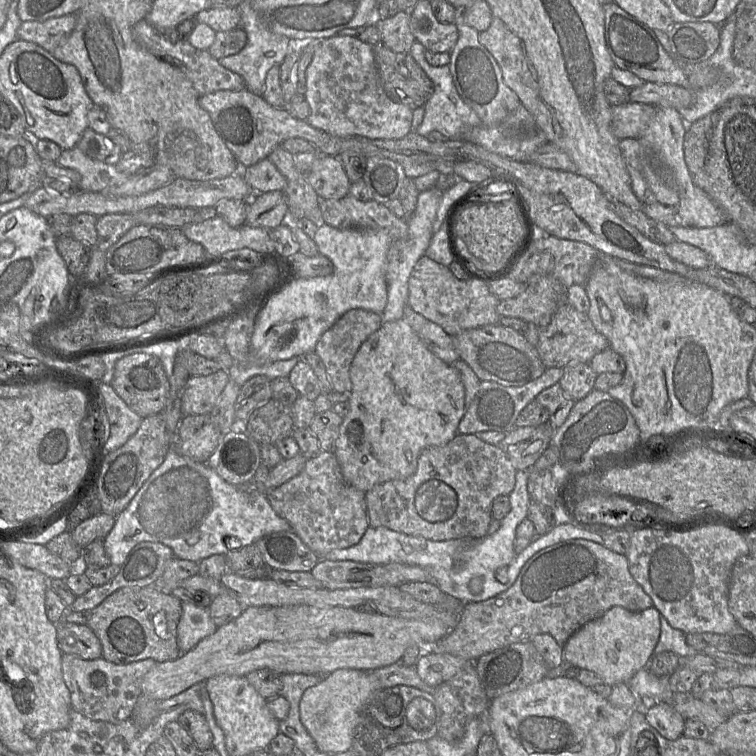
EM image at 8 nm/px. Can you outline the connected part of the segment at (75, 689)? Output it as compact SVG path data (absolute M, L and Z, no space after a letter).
M62 654L61 657L62 675L70 692L72 708L88 719L110 723L118 723L131 717L142 694L142 679L155 664L152 659L114 664L102 657L95 660L84 660L74 654Z

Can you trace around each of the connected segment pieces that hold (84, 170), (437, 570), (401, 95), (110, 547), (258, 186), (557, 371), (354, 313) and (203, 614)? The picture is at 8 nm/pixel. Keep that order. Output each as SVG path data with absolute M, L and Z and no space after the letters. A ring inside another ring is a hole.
M78 147L62 150L57 163L79 172L81 181L78 187L87 192L101 192L108 187L121 185L132 176L119 171L114 164L88 157Z
M516 470L515 486L509 494L511 509L501 520L500 528L492 535L486 535L484 538L466 537L433 541L385 527L369 526L357 544L345 549L332 550L323 559L349 560L377 565L400 563L419 566L430 575L430 583L450 595L445 603L438 603L435 606L441 611L459 612L460 614L463 606L468 603L485 601L507 591L516 581L526 562L542 549L570 539L585 539L603 545L602 533L591 532L571 522L558 520L547 533L536 536L523 551L517 554L514 550L516 528L528 517L530 503L527 478L528 471ZM499 568L507 568L508 581L506 583L502 583L496 578ZM473 578L482 578L483 590L480 594L475 595L469 589L469 583Z
M382 43L373 47L375 67L386 95L394 102L415 110L423 107L434 86L409 53L395 53Z
M172 444L162 464L145 481L128 506L116 516L115 524L103 544L111 564L119 567L131 550L145 541L162 543L172 549L175 557L198 563L212 555L225 556L231 550L254 544L260 538L280 531L292 531L291 526L277 515L265 494L244 492L227 483L206 463L193 461L177 453Z
M268 158L244 168L243 178L254 193L284 192L287 185L285 177Z
M546 368L537 379L519 387L502 386L495 382L481 381L479 390L458 425L458 434L476 434L484 431L510 432L520 412L543 390L559 383L563 368Z
M352 309L342 315L330 329L322 334L316 344L315 352L325 366L333 391L343 393L352 390L351 363L362 343L381 325L380 314L363 309Z
M182 602L182 614L177 627L180 655L193 649L202 639L212 635L217 628L210 618L208 608Z

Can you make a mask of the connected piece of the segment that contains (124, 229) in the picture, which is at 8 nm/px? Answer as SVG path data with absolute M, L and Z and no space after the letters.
M128 213L105 214L98 217L96 247L102 251L107 251L135 225L134 216Z

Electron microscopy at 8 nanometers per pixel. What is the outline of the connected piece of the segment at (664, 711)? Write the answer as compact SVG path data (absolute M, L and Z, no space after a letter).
M656 703L646 711L645 719L661 736L676 740L683 735L685 719L668 703Z

